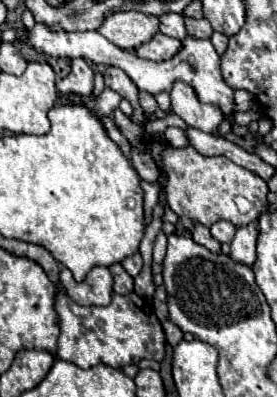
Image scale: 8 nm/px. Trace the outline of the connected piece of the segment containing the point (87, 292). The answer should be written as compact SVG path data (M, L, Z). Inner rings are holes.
M95 266L85 280L75 282L73 274L63 268L61 270L61 286L65 288L67 296L79 304L79 306L107 306L111 302L111 286L113 286L113 276L109 268L105 266Z

